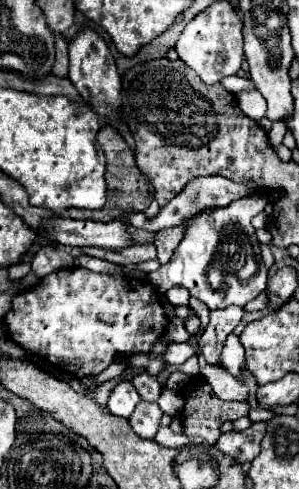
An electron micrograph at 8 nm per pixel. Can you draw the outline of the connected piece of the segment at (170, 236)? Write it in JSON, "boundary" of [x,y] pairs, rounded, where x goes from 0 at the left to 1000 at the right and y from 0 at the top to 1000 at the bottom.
{"boundary":[[[605,458],[572,464],[572,468],[552,468],[552,472],[532,472],[518,481],[518,505],[525,505],[525,526],[532,526],[538,542],[552,542],[572,530],[585,505],[612,489],[612,476],[619,476],[615,458]]]}

